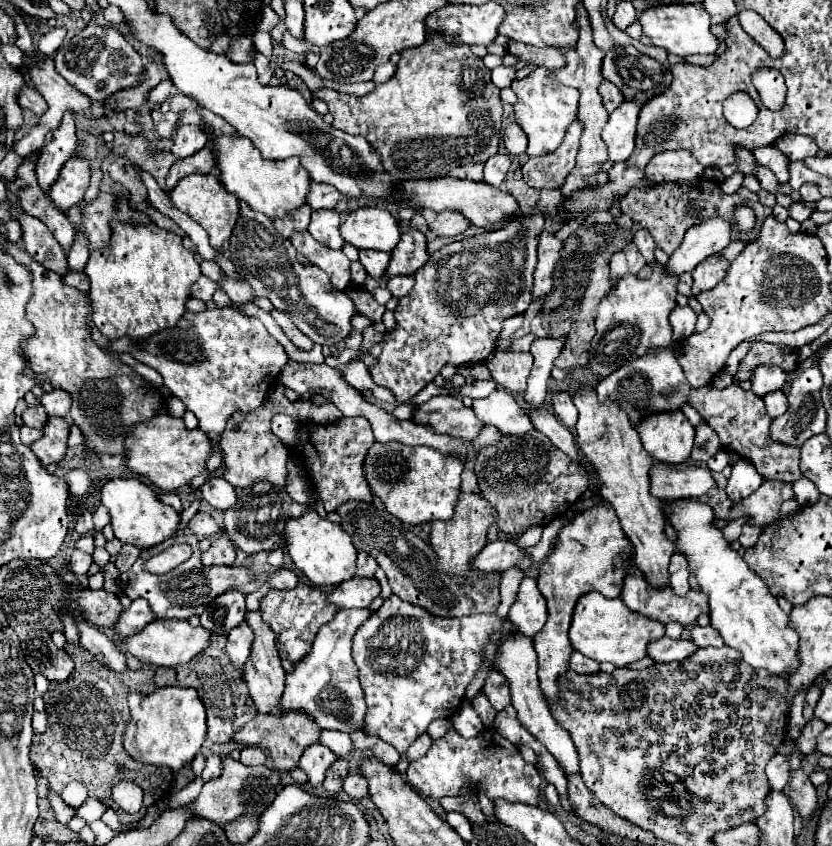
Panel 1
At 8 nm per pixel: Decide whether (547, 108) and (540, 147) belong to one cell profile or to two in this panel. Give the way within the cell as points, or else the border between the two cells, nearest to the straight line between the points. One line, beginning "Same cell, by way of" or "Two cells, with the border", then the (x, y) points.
Same cell, by way of (537, 133)

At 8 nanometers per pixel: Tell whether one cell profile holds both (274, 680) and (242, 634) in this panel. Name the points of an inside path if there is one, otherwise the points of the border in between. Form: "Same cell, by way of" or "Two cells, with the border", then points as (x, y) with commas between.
Two cells, with the border (243, 671), (246, 660), (250, 656), (254, 639), (253, 630), (245, 621)

